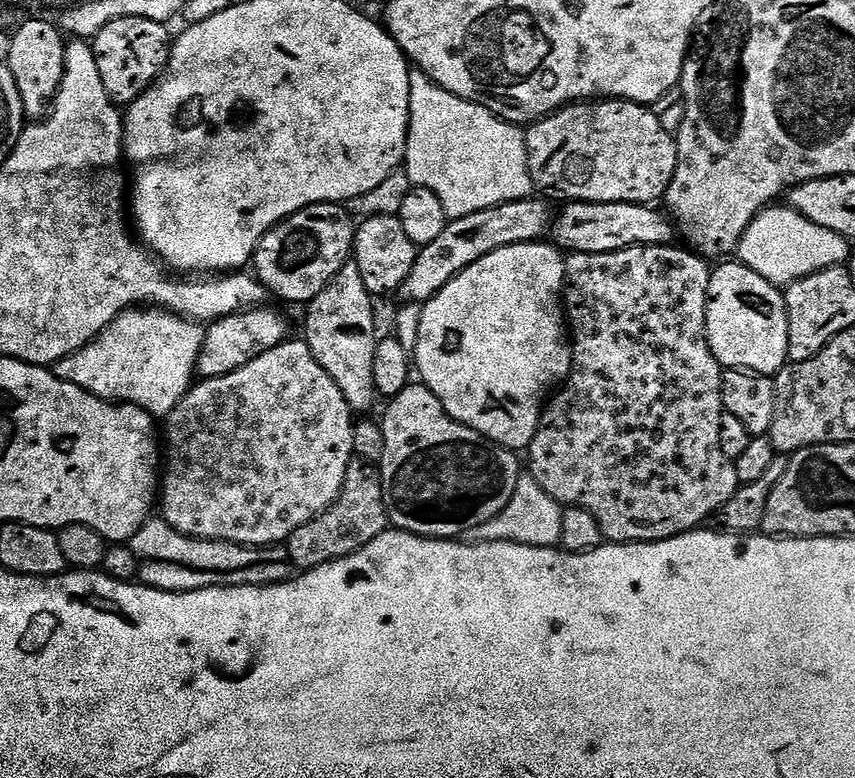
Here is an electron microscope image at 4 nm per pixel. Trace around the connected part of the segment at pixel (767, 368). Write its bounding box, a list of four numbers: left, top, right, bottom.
[706,262,789,377]

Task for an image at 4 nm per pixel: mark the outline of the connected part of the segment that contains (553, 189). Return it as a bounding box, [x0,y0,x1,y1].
[524,98,678,204]

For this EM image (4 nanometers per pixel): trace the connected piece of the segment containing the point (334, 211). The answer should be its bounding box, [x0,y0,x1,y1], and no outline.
[255,203,358,306]

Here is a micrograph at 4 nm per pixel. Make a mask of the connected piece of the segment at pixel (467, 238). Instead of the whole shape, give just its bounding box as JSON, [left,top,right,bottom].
[398,199,554,306]

